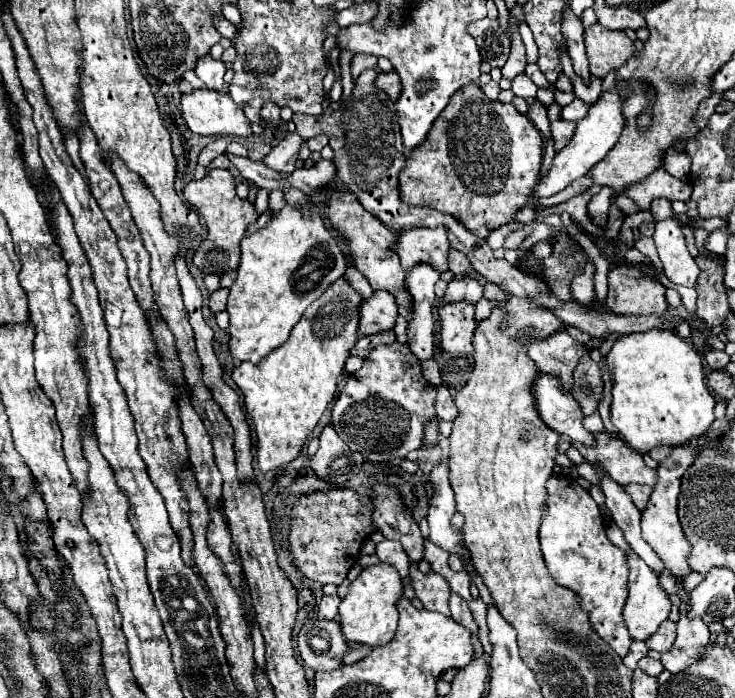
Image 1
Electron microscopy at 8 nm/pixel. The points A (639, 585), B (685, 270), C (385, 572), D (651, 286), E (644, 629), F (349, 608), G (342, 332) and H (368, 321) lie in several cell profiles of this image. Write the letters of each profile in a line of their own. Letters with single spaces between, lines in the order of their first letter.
A E
B
C F
D
G
H

